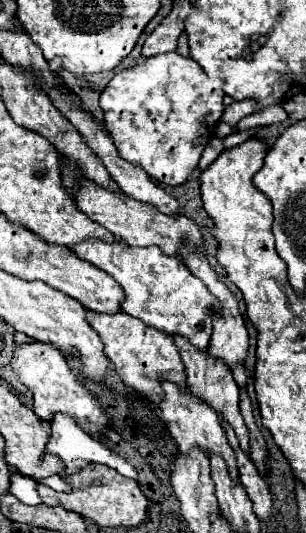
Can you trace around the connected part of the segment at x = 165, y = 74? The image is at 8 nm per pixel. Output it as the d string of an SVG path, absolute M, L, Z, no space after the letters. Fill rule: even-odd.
M164 53L156 57L140 59L134 67L116 73L100 95L100 107L104 111L104 125L112 135L118 155L126 161L140 163L148 177L164 185L184 185L192 171L198 167L200 155L208 141L214 137L216 123L224 113L224 91L222 79L208 77L202 67L198 67L190 55Z

